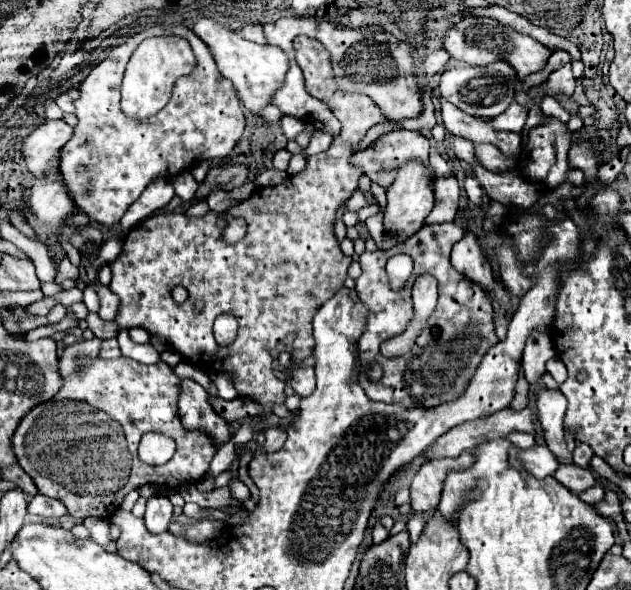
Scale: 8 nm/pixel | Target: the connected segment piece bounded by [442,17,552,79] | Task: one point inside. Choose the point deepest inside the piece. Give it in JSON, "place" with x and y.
{"place":[475,40]}

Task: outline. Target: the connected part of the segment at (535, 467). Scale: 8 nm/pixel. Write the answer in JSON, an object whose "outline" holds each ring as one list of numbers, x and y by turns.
{"outline":[[534,445,532,449,526,449,526,451,514,449,514,453,522,461,526,471,530,471,536,479,548,477,558,469,558,459,554,457,554,453,550,453,548,447]]}

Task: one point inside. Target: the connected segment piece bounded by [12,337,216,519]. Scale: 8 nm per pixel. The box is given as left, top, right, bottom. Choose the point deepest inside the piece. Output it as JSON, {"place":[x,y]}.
{"place":[80,447]}

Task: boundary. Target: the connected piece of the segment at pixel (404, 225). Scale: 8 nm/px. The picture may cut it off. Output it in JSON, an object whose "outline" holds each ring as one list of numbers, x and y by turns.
{"outline":[[408,161,406,165,400,165,396,179,388,187,386,195,388,195,388,205,384,213,384,227,388,231,400,233,402,237,412,237,420,227,424,227,424,219,434,207,430,169,422,161]]}

